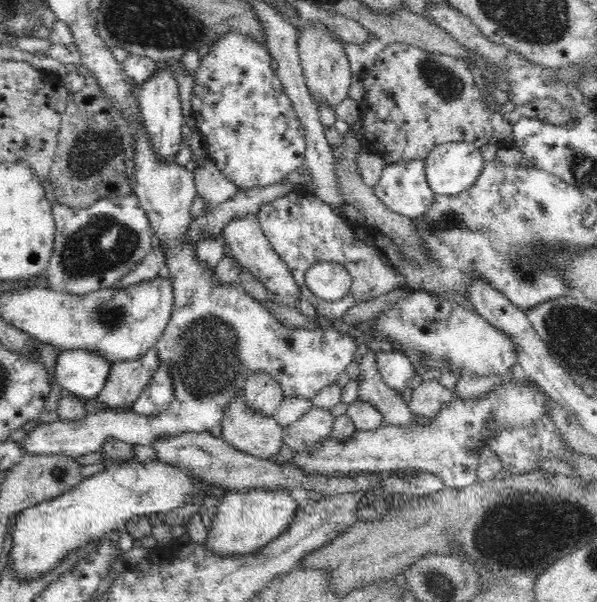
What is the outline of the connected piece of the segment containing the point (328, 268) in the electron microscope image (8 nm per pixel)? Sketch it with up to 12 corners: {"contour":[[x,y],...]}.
{"contour":[[321,262],[304,283],[319,299],[347,295],[352,279],[343,264]]}

